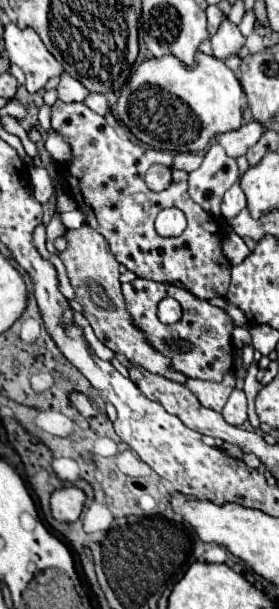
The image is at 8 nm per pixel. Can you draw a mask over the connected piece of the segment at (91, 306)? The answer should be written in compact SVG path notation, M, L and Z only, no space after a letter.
M83 225L81 229L75 231L67 231L67 249L63 253L59 253L61 261L67 267L67 275L69 281L75 289L75 299L81 303L83 311L85 311L85 319L91 323L97 339L107 345L111 351L125 355L129 361L145 367L151 373L163 375L169 381L177 381L177 383L185 383L187 377L179 371L171 369L171 359L163 353L159 353L149 341L145 331L141 331L139 327L135 327L133 319L127 313L123 295L121 295L121 283L119 283L119 263L113 257L113 253L109 253L109 243L105 241L105 237L101 237L95 229L91 229L89 225Z

